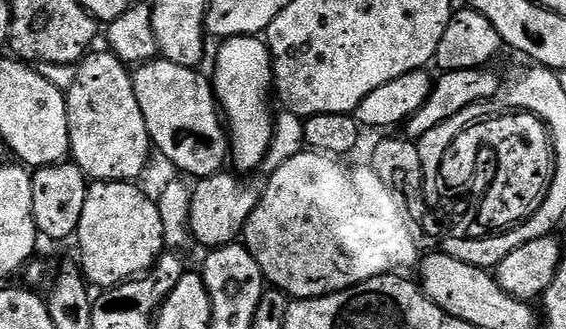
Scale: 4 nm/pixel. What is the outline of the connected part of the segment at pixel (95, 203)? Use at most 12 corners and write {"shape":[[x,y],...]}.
{"shape":[[128,181],[86,190],[82,276],[112,289],[166,249],[158,202]]}

